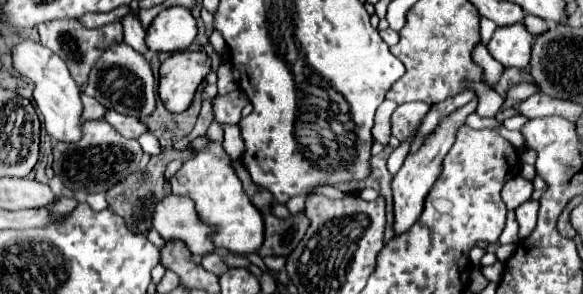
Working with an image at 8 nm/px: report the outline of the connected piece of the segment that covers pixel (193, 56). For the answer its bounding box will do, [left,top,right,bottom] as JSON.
[158,52,212,112]

